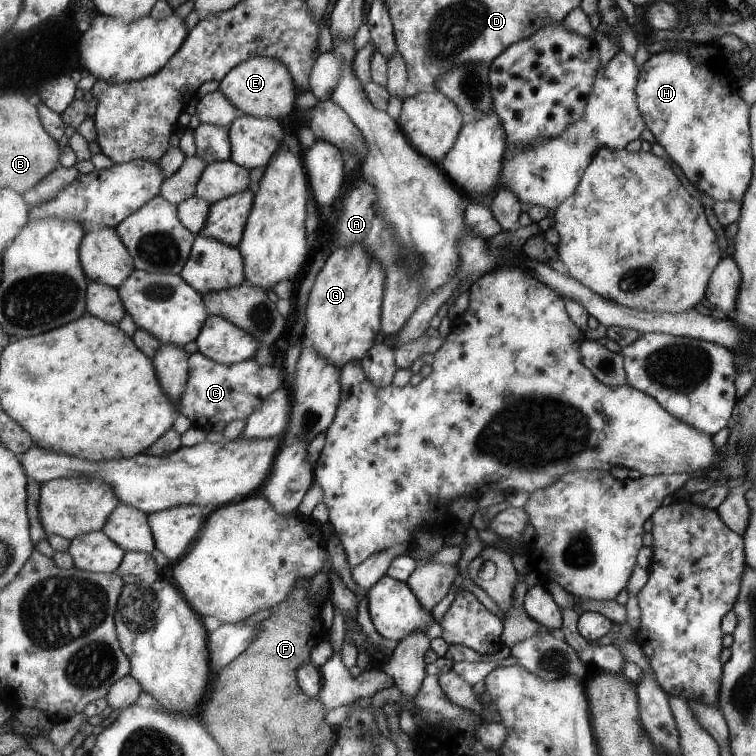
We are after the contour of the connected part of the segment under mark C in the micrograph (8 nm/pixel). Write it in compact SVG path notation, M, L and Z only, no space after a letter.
M197 351L189 356L188 381L175 402L175 408L191 425L208 430L217 422L247 419L267 400L267 394L271 396L275 392L275 388L279 389L279 368L270 362L257 366L251 358L233 365L223 365Z

